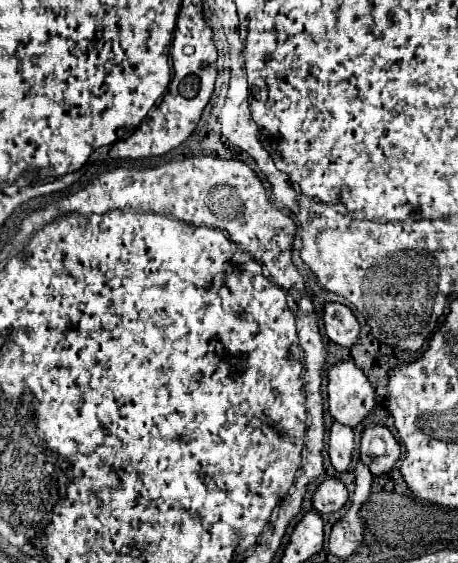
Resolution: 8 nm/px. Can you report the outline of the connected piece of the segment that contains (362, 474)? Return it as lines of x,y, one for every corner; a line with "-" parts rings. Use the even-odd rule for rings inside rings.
358,461
356,463
356,469
354,469
354,477
356,477
356,489
354,489
354,499
360,499
360,503
356,503
354,501
354,505
352,505
352,515
358,515
358,509
360,509
360,505
368,499
368,495
370,495
370,485
372,485
372,473
370,473
370,469
362,463
362,461

